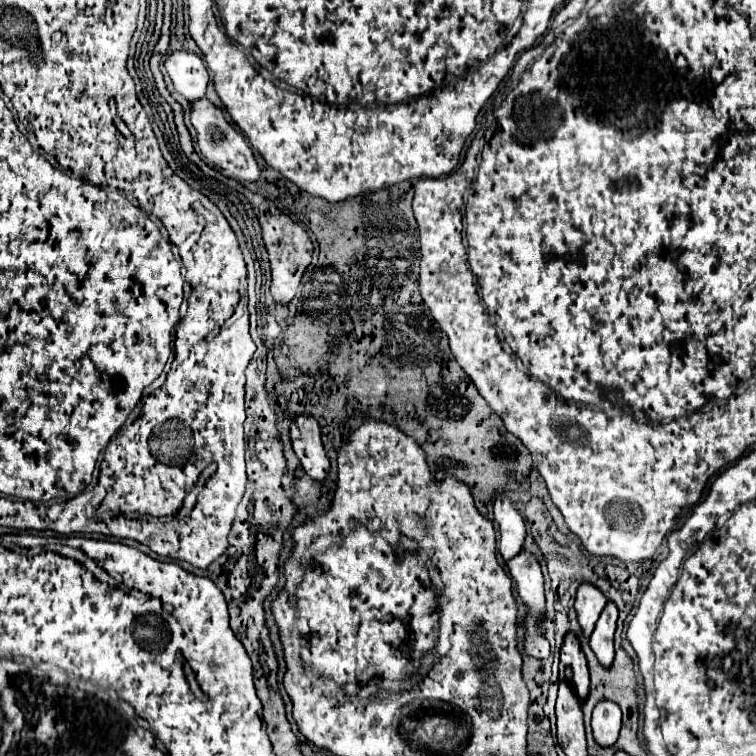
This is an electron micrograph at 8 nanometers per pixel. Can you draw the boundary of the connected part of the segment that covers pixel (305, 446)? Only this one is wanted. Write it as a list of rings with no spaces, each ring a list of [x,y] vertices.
[[[298,415],[290,425],[290,439],[304,471],[314,481],[324,481],[330,471],[330,459],[320,441],[320,427],[314,417]]]

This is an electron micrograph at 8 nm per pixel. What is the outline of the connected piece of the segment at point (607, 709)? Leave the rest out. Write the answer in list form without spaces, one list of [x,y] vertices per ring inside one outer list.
[[[602,701],[596,705],[592,713],[592,733],[600,747],[608,749],[616,743],[620,721],[622,721],[620,707],[616,707],[612,701]]]

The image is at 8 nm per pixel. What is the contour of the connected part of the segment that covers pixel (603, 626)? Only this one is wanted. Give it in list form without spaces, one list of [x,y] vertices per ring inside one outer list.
[[[608,603],[596,623],[596,629],[590,637],[590,647],[598,659],[598,663],[608,669],[614,661],[614,629],[616,629],[618,609],[614,603]]]

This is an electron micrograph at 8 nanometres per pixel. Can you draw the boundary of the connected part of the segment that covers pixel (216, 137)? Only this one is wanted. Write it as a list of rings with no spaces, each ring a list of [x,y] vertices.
[[[202,99],[200,103],[192,103],[192,125],[198,133],[198,151],[200,151],[200,157],[206,161],[206,163],[212,163],[216,167],[220,167],[220,171],[240,183],[246,183],[246,181],[258,181],[260,179],[260,167],[254,159],[254,153],[250,149],[250,145],[244,141],[242,133],[236,131],[226,119],[224,119],[224,113],[212,105],[208,99]]]

